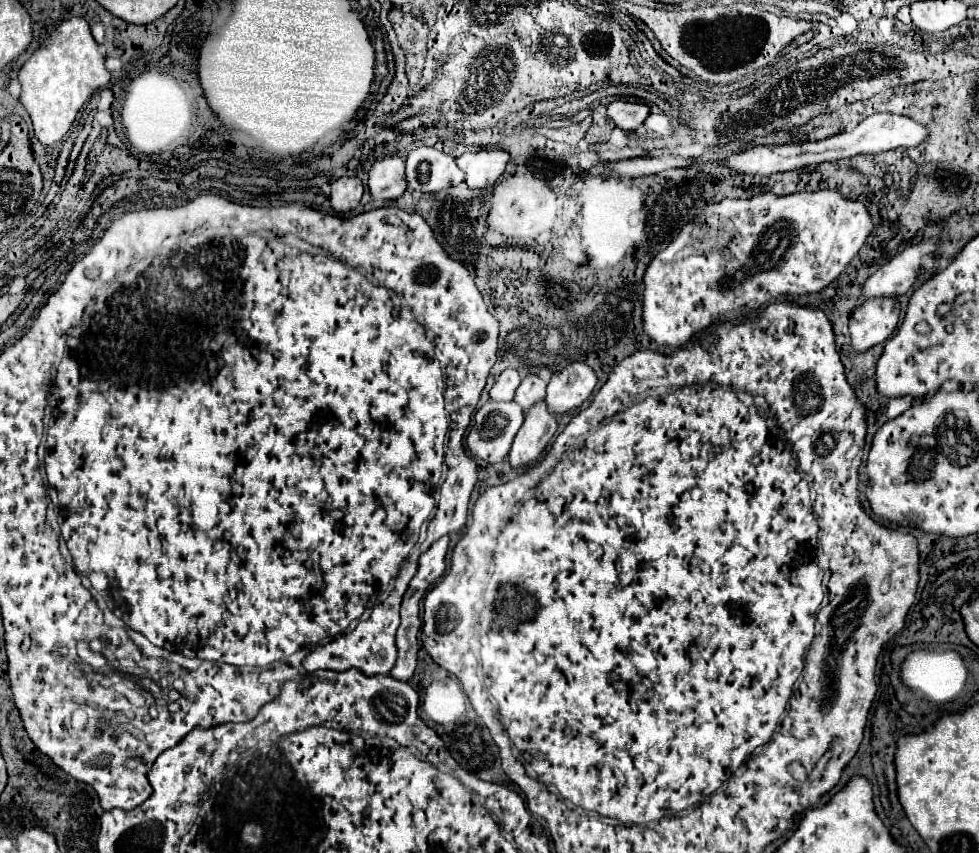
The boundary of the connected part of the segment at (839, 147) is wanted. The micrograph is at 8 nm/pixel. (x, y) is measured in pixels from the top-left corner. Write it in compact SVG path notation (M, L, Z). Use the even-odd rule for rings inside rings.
M874 114L862 120L854 130L842 132L818 142L798 142L798 144L784 144L784 146L754 146L744 152L732 154L722 160L714 160L718 166L732 168L740 174L760 174L760 176L772 176L778 172L788 170L800 170L806 166L818 166L824 162L838 162L844 158L852 158L858 154L878 154L894 148L908 148L918 146L926 138L926 128L906 116L894 116L894 114Z

